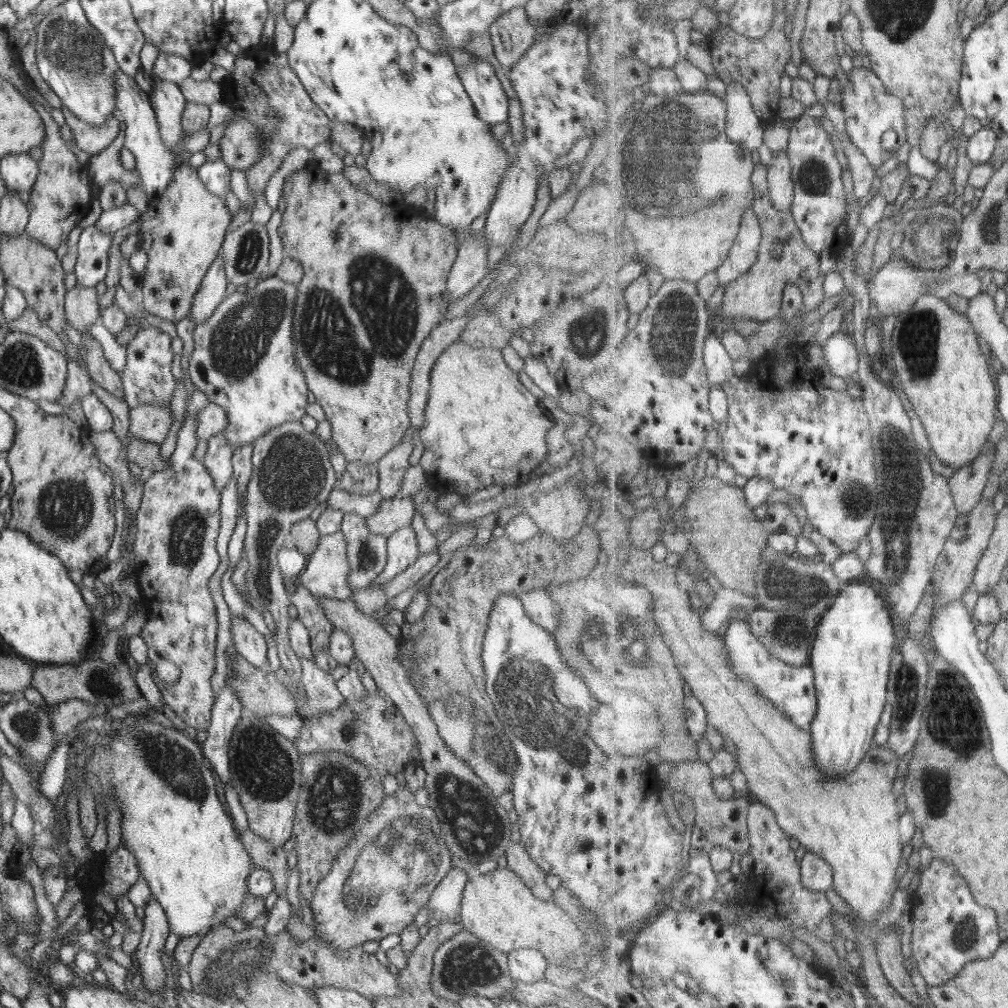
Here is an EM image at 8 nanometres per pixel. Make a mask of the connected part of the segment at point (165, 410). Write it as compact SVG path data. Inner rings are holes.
M142 404L129 410L129 432L136 438L162 445L172 426L170 404Z

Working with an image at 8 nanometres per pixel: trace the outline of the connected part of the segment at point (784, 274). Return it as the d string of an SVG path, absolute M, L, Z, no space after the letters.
M759 163L753 178L759 194L754 209L765 229L760 260L755 269L727 287L720 311L720 326L727 325L727 321L734 318L748 317L764 321L782 317L786 306L786 287L790 283L796 283L803 291L808 311L820 308L827 298L825 284L829 274L824 275L822 272L820 253L807 243L793 211L783 211L777 207L771 193L770 171L771 165Z

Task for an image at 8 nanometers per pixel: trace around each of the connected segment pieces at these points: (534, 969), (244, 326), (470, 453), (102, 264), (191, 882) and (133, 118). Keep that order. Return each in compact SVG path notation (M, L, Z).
M524 948L511 951L507 954L510 964L510 974L522 982L536 982L542 980L542 972L546 970L547 962L544 962L542 954L534 949Z
M271 276L224 297L216 310L202 324L195 326L189 375L195 388L204 392L210 403L226 409L227 427L222 432L232 450L254 446L254 441L271 428L288 421L300 422L307 414L308 387L296 360L292 340L292 314L297 294L297 284Z
M458 339L449 344L431 368L428 400L420 438L424 454L420 465L424 473L436 482L444 480L451 493L471 496L483 489L494 492L528 482L534 470L545 465L549 456L546 434L555 420L538 398L518 380L518 374L508 367L499 349L476 348Z
M95 224L84 227L78 241L78 258L74 262L77 284L95 287L108 272L108 251L112 234L104 234Z
M147 719L130 726L122 722L120 730L110 731L108 726L101 733L90 759L88 779L96 796L100 790L116 786L122 810L121 843L126 845L137 860L141 878L150 887L154 897L164 909L169 929L182 938L208 935L224 920L235 916L249 895L249 877L255 869L253 860L242 844L240 834L234 831L232 816L224 810L214 785L211 764L205 760L196 741L186 733L168 729Z
M120 69L115 74L115 97L118 110L122 113L124 123L126 123L124 145L135 157L134 163L138 169L143 190L146 191L150 199L160 196L173 177L173 172L178 168L178 161L172 151L166 148L160 136L158 122L152 109L149 95L142 91L138 83L131 79Z

